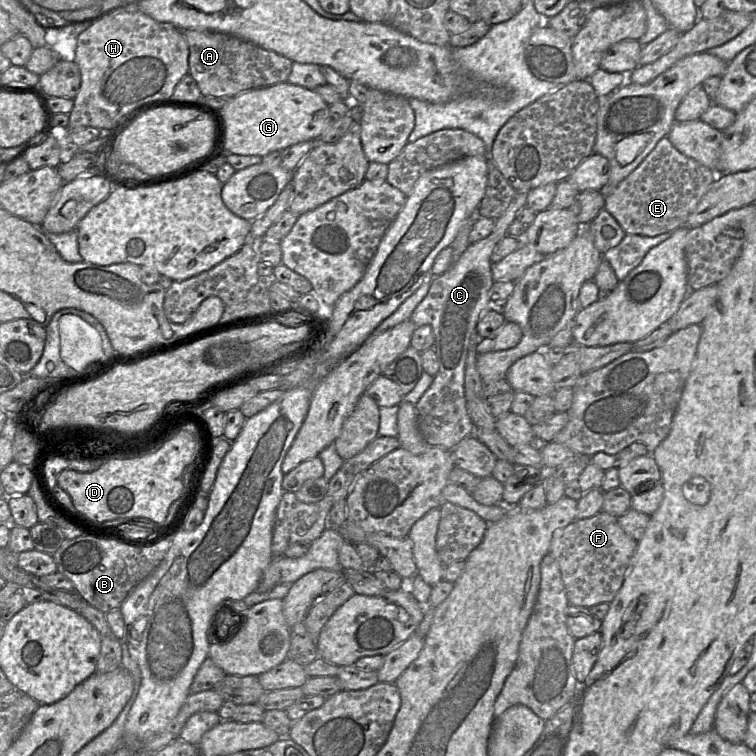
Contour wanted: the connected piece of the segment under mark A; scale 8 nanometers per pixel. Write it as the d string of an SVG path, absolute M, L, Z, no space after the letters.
M182 31L189 47L190 75L202 96L234 97L244 91L287 82L293 61L240 38L214 31Z

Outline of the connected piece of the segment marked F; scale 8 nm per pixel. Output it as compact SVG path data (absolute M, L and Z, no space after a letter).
M602 511L590 518L575 520L560 530L549 554L559 564L569 604L591 608L610 603L622 586L637 543L619 526L617 517Z

